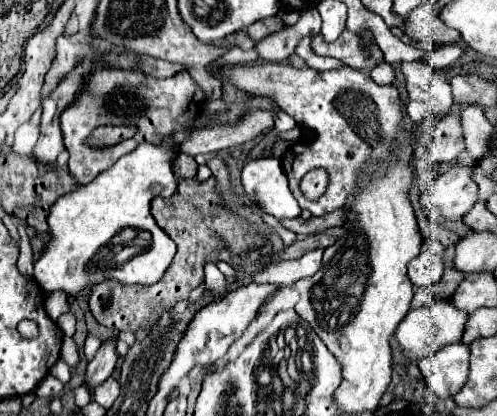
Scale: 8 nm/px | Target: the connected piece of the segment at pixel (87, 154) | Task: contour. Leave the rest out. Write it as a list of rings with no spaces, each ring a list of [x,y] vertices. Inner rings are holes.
[[[99,68],[89,72],[89,80],[85,80],[85,92],[77,96],[65,112],[61,112],[61,132],[65,140],[65,148],[69,152],[69,174],[75,178],[79,186],[89,184],[99,172],[111,168],[121,156],[133,152],[137,144],[153,140],[165,140],[165,136],[173,136],[185,120],[189,120],[191,112],[189,106],[195,102],[195,114],[199,112],[201,104],[205,102],[205,96],[199,90],[199,84],[187,74],[179,72],[177,76],[171,76],[167,80],[157,80],[155,76],[149,76],[145,72],[137,70],[121,70],[121,68]],[[125,124],[133,126],[137,132],[133,138],[121,140],[113,146],[91,146],[87,142],[89,134],[99,126],[115,126]]]

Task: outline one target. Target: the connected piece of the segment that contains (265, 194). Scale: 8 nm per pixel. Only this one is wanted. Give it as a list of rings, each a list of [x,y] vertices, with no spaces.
[[[257,158],[245,164],[241,182],[245,192],[275,218],[297,218],[301,208],[289,190],[287,176],[277,158]]]

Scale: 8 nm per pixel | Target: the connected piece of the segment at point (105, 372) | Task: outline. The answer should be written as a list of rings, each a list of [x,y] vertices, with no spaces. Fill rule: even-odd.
[[[115,340],[111,342],[103,342],[99,352],[95,354],[95,358],[87,364],[87,372],[85,372],[85,386],[89,392],[93,392],[99,384],[103,384],[115,370],[115,362],[117,362],[117,352],[115,352]]]

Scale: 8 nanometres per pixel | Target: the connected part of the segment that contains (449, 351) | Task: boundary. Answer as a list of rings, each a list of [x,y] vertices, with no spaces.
[[[449,344],[418,362],[427,389],[441,400],[451,398],[467,382],[469,346]]]

